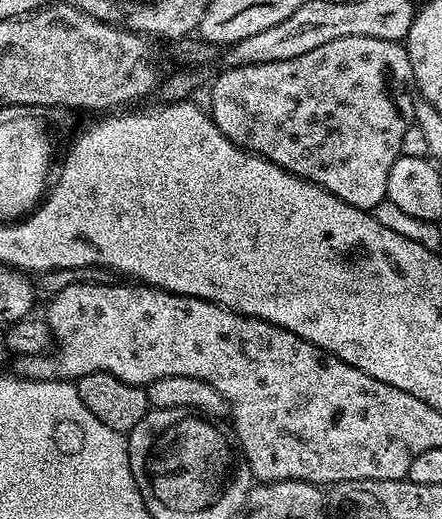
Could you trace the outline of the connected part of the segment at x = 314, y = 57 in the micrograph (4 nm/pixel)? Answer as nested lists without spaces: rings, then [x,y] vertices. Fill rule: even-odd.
[[[343,37],[339,41],[330,41],[328,45],[319,45],[319,49],[311,49],[311,53],[303,53],[303,57],[291,57],[291,61],[271,61],[263,65],[247,65],[246,67],[226,67],[222,75],[212,80],[211,105],[208,112],[213,116],[215,125],[230,141],[242,151],[252,151],[267,161],[279,165],[283,170],[299,176],[307,183],[314,183],[330,191],[337,199],[347,205],[355,205],[366,213],[372,212],[385,199],[387,193],[387,173],[391,173],[391,165],[402,154],[403,133],[414,126],[415,87],[411,82],[413,70],[409,53],[401,43],[383,41],[379,37]]]

